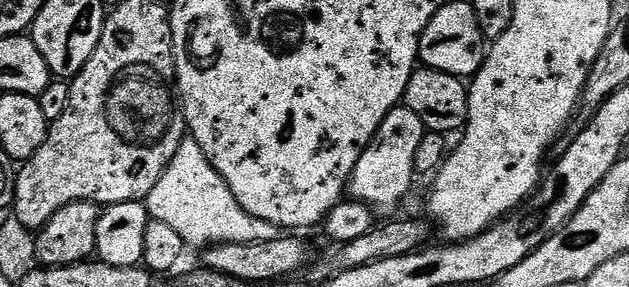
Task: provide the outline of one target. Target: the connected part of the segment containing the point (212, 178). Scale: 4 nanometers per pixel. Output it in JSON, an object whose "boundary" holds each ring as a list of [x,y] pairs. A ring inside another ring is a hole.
{"boundary":[[[191,136],[179,144],[179,152],[175,152],[171,164],[167,164],[163,176],[159,176],[159,184],[151,188],[147,205],[150,219],[168,224],[175,232],[179,232],[189,248],[223,244],[249,245],[252,242],[275,240],[283,234],[282,227],[273,226],[267,220],[259,220],[242,208],[231,188],[227,188],[223,176],[215,172],[203,148],[199,148]]]}

